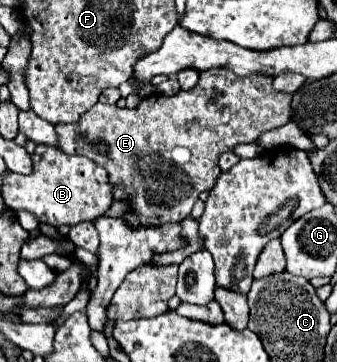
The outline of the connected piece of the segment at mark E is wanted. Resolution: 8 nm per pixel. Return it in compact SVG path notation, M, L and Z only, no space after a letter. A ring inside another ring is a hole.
M209 68L199 72L199 82L193 90L181 90L173 96L151 94L133 110L97 102L91 110L85 112L85 116L81 116L81 122L55 128L59 134L59 148L67 154L87 156L109 172L115 200L125 200L131 206L123 216L125 224L163 226L169 222L179 222L191 214L199 194L215 186L221 174L217 166L219 154L233 150L237 144L257 142L263 132L289 122L291 94L273 90L271 82L273 76L267 74L241 78L229 68Z

